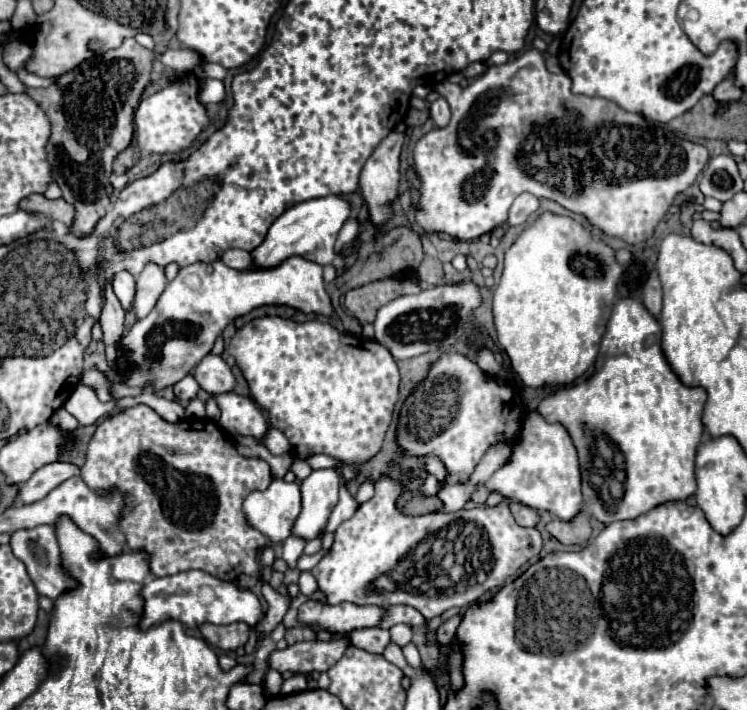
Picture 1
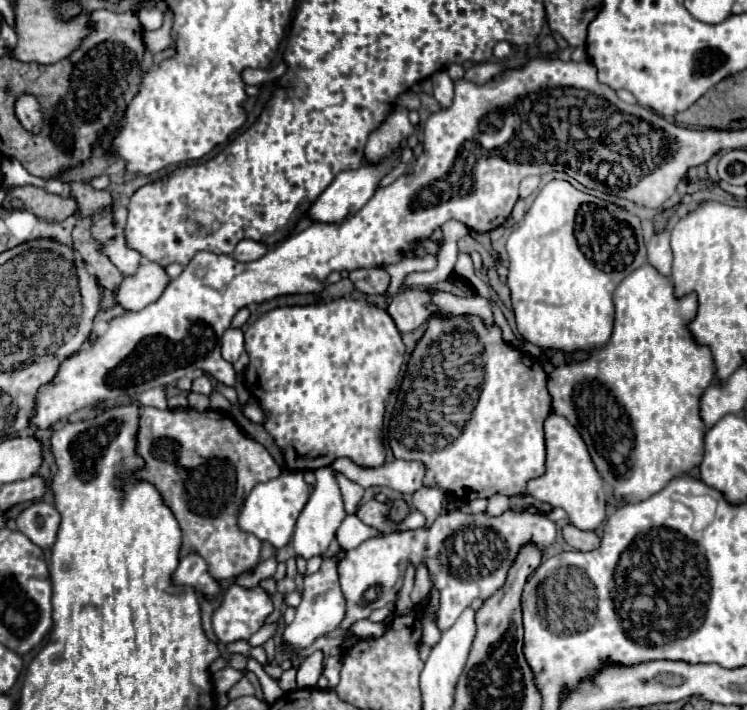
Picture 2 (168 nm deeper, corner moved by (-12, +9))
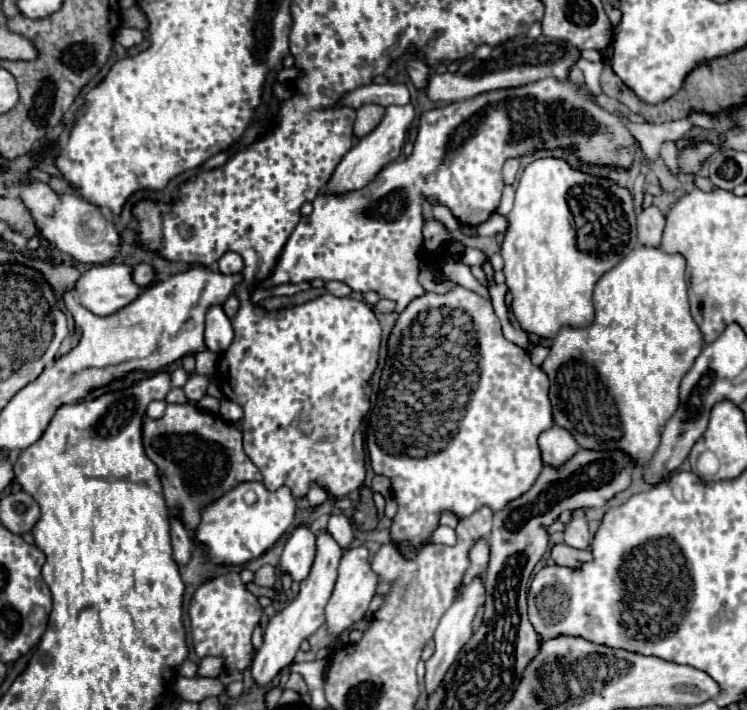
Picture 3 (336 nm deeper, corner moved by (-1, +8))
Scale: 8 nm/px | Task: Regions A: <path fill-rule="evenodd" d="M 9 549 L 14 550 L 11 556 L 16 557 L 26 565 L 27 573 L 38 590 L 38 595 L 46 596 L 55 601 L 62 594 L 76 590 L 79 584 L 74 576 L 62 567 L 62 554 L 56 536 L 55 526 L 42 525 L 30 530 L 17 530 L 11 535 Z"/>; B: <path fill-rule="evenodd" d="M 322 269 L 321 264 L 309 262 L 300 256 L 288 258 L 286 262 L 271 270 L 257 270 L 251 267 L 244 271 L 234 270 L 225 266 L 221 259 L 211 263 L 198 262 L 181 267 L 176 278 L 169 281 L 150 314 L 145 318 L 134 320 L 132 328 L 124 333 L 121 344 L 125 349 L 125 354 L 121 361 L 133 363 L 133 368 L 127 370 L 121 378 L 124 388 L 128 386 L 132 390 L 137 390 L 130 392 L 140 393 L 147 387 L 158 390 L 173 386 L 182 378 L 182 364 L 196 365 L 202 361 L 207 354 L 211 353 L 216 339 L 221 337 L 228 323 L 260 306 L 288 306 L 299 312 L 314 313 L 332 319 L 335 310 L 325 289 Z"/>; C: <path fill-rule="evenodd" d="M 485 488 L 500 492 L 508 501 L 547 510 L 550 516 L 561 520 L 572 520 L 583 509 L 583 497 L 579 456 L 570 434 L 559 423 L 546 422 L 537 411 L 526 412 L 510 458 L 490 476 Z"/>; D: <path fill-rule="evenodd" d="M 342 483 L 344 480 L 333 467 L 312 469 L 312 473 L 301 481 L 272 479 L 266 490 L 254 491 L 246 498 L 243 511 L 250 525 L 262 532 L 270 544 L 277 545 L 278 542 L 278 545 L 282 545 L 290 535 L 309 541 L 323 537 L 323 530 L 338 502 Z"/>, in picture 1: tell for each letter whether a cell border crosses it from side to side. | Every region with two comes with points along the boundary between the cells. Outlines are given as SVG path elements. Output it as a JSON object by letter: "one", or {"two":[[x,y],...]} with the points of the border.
{"A":"one","B":"one","C":"one","D":{"two":[[299,481],[301,510],[291,527],[292,534]]}}

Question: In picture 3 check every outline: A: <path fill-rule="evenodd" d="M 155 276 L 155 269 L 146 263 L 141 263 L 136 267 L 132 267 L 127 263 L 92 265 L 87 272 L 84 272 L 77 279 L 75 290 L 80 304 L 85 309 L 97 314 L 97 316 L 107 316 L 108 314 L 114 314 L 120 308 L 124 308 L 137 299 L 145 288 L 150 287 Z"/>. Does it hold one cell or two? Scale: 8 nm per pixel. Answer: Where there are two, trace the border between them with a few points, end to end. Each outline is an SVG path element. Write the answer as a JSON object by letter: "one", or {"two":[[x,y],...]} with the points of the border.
{"A":{"two":[[133,267],[132,279],[144,288]]}}

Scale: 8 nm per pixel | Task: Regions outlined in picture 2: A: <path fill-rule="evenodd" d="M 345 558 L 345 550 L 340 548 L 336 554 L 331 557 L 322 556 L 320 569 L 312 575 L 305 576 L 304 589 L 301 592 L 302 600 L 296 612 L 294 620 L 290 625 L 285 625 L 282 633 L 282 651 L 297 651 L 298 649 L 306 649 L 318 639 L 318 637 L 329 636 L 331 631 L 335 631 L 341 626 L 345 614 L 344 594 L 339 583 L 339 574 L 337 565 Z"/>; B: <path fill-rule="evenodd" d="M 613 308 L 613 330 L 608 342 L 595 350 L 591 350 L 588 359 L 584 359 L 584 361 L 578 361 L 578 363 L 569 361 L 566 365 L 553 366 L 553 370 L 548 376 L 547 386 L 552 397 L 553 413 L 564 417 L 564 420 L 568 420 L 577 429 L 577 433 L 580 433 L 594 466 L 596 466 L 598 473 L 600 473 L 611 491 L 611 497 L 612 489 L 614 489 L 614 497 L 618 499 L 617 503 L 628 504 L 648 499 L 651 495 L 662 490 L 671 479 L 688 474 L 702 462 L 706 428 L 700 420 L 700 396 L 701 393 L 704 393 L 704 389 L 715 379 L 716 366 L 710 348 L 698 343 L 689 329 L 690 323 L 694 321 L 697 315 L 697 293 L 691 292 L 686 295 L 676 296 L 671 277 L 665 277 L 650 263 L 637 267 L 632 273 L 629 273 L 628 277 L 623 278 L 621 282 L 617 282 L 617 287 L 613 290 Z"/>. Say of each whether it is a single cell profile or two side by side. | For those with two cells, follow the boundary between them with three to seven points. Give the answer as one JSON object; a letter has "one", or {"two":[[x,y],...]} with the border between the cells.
{"A":"one","B":"one"}

